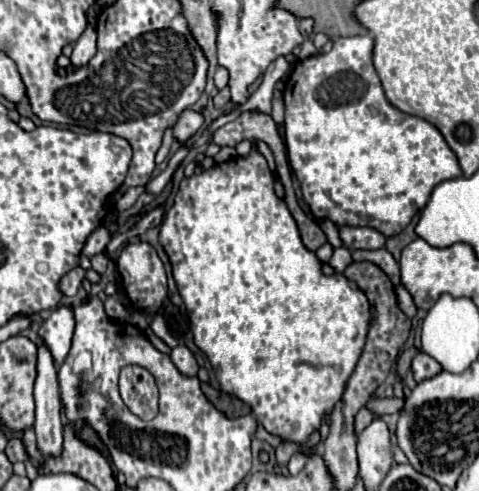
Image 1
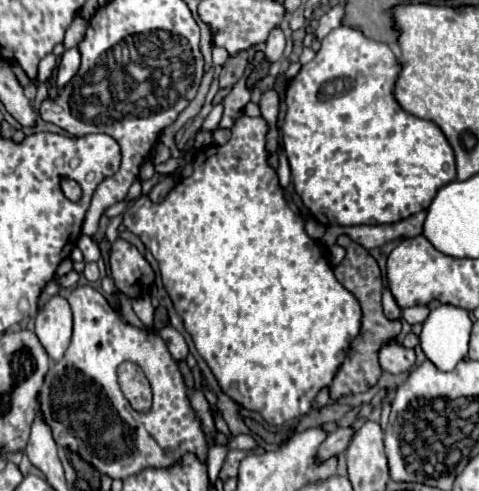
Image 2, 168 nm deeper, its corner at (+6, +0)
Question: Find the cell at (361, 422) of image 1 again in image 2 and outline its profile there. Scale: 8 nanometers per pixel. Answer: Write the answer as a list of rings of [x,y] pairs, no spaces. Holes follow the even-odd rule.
[[[338,428],[338,430],[334,430],[332,434],[328,434],[328,438],[324,440],[324,444],[320,446],[318,458],[320,458],[320,460],[326,460],[326,458],[330,458],[330,456],[342,454],[342,452],[348,448],[348,444],[350,444],[352,434],[354,434],[352,428]]]

